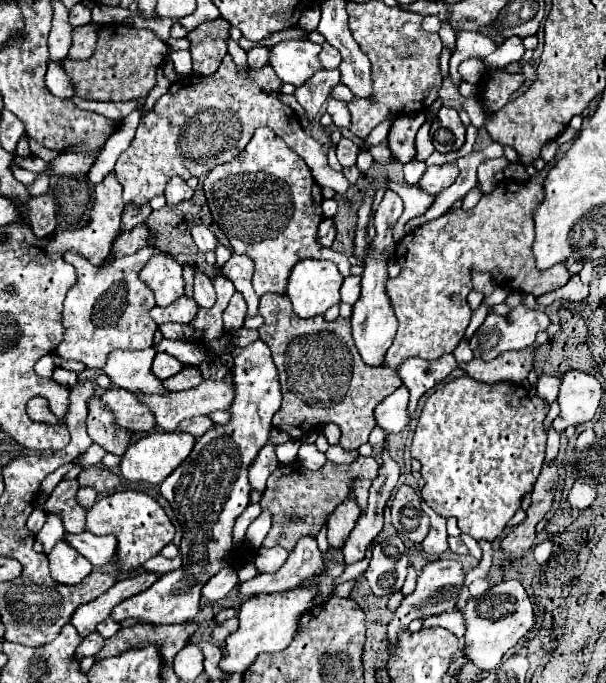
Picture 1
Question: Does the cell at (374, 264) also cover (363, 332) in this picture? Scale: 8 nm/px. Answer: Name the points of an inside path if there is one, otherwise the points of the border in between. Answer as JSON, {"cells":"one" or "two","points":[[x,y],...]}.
{"cells":"one","points":[[370,301],[370,329]]}

